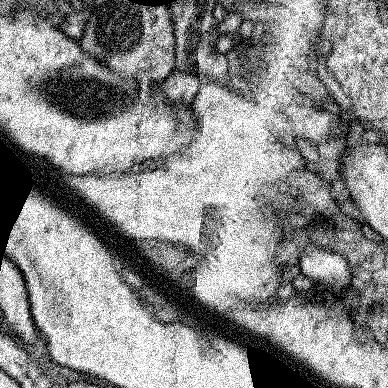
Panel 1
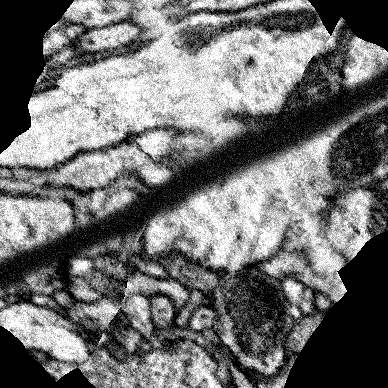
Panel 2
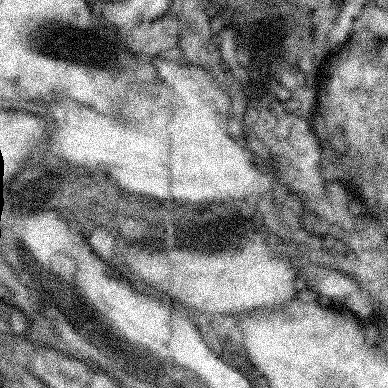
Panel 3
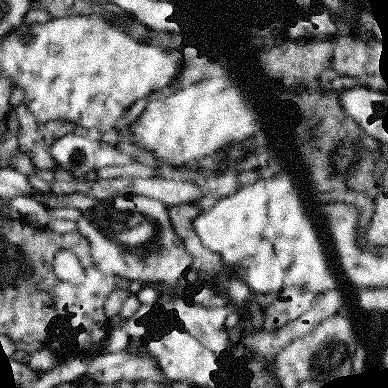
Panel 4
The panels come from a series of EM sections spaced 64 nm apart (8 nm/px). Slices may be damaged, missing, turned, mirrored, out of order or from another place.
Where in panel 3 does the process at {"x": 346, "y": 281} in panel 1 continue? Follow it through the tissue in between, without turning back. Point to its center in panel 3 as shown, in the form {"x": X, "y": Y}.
{"x": 330, "y": 282}

